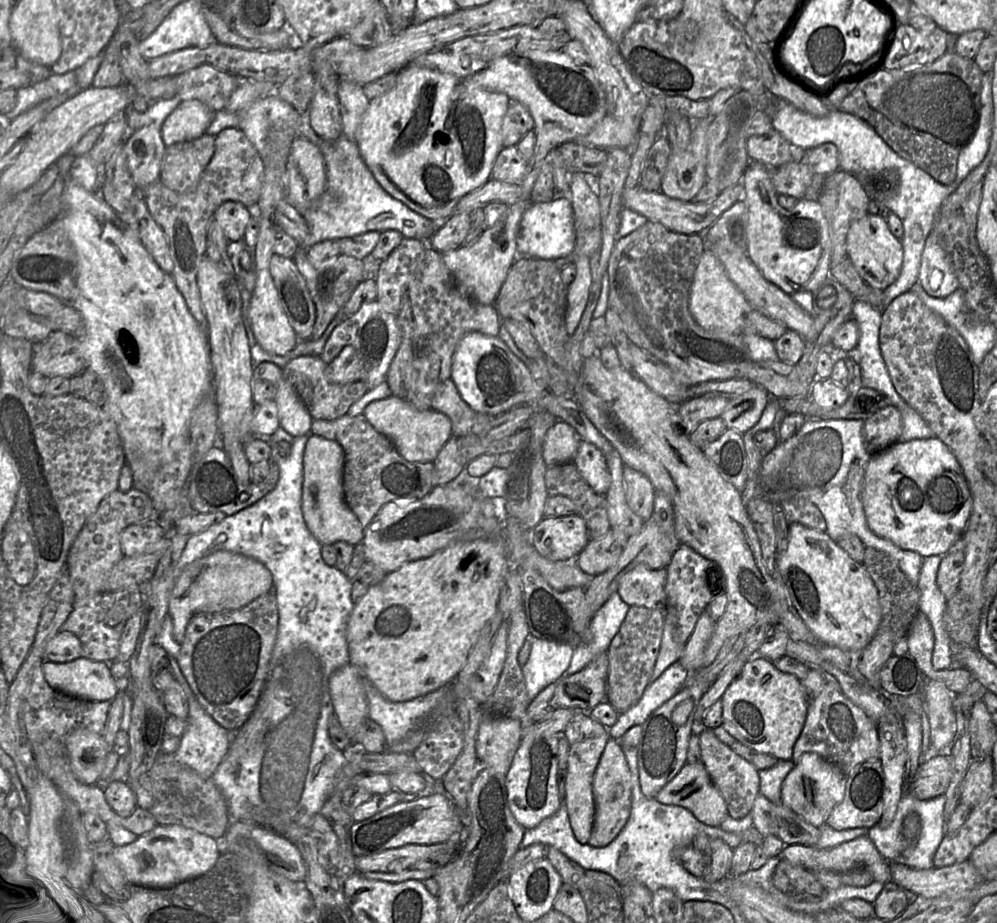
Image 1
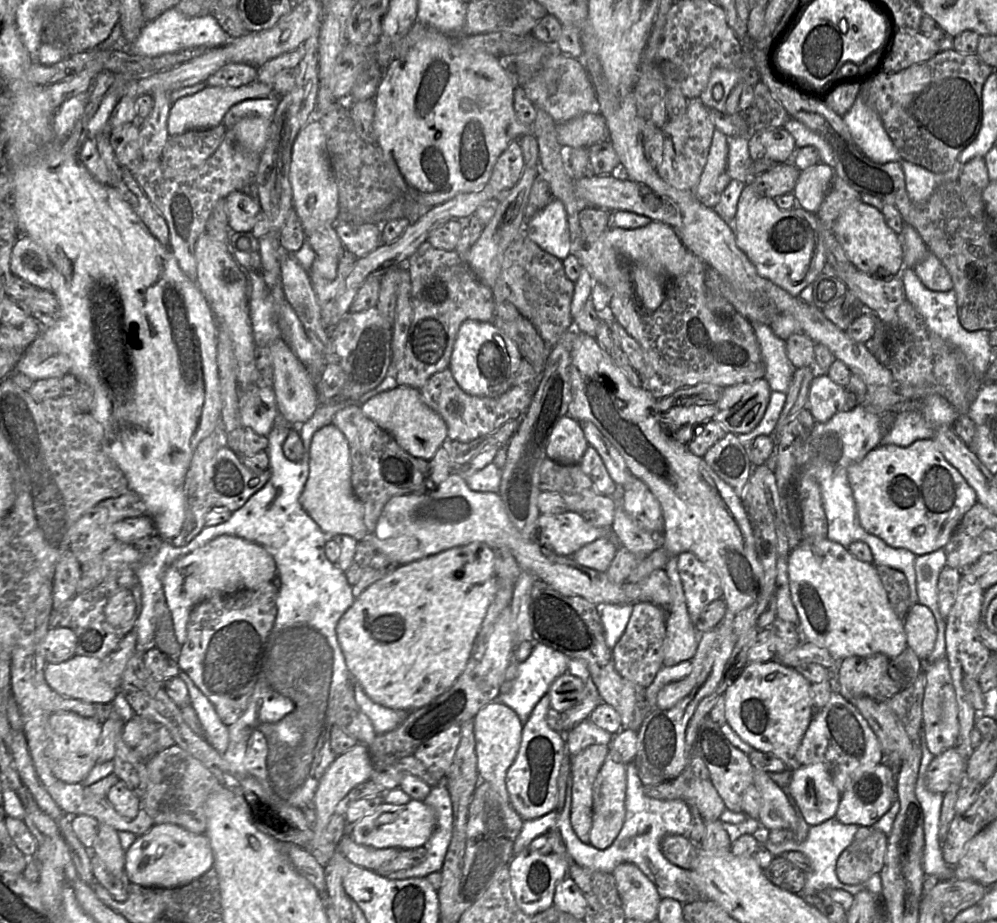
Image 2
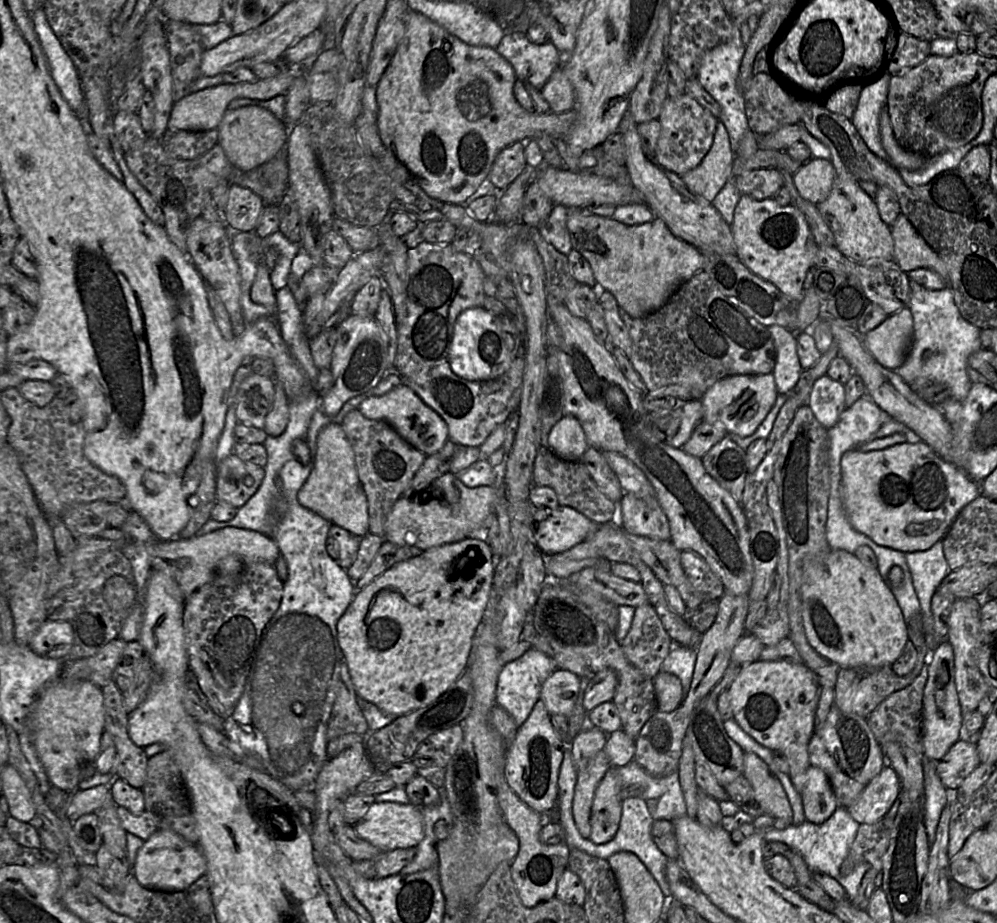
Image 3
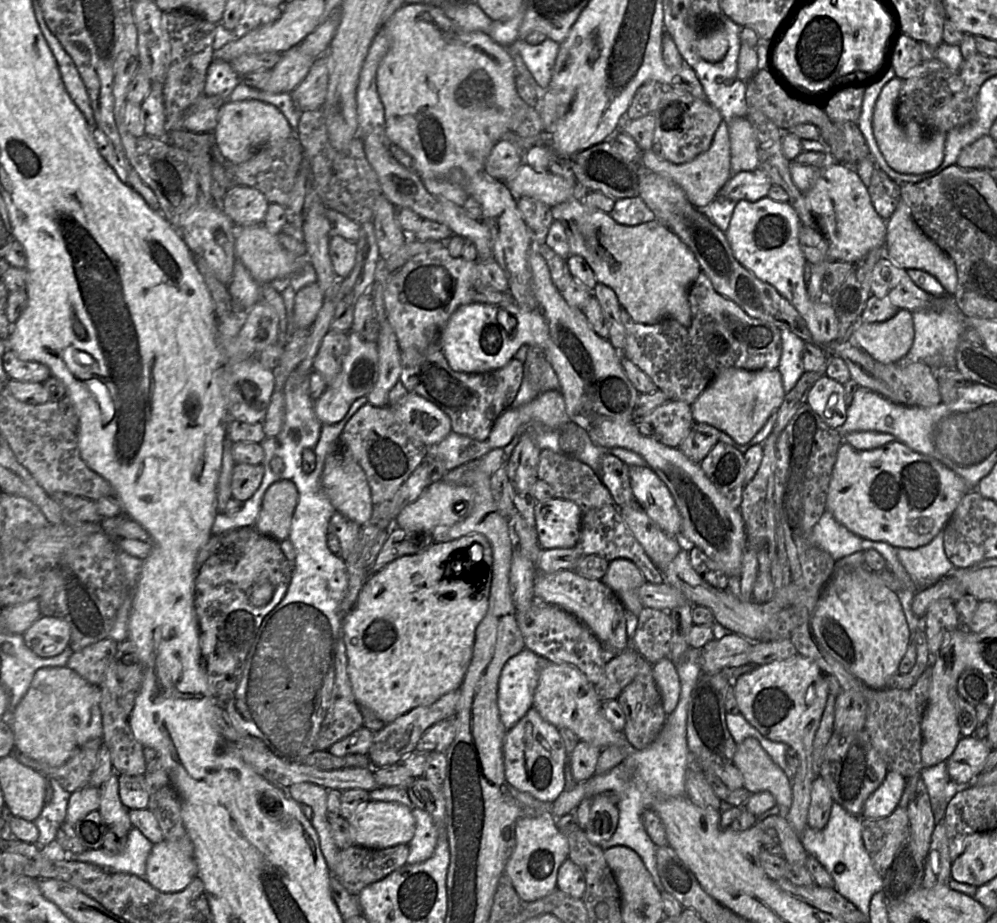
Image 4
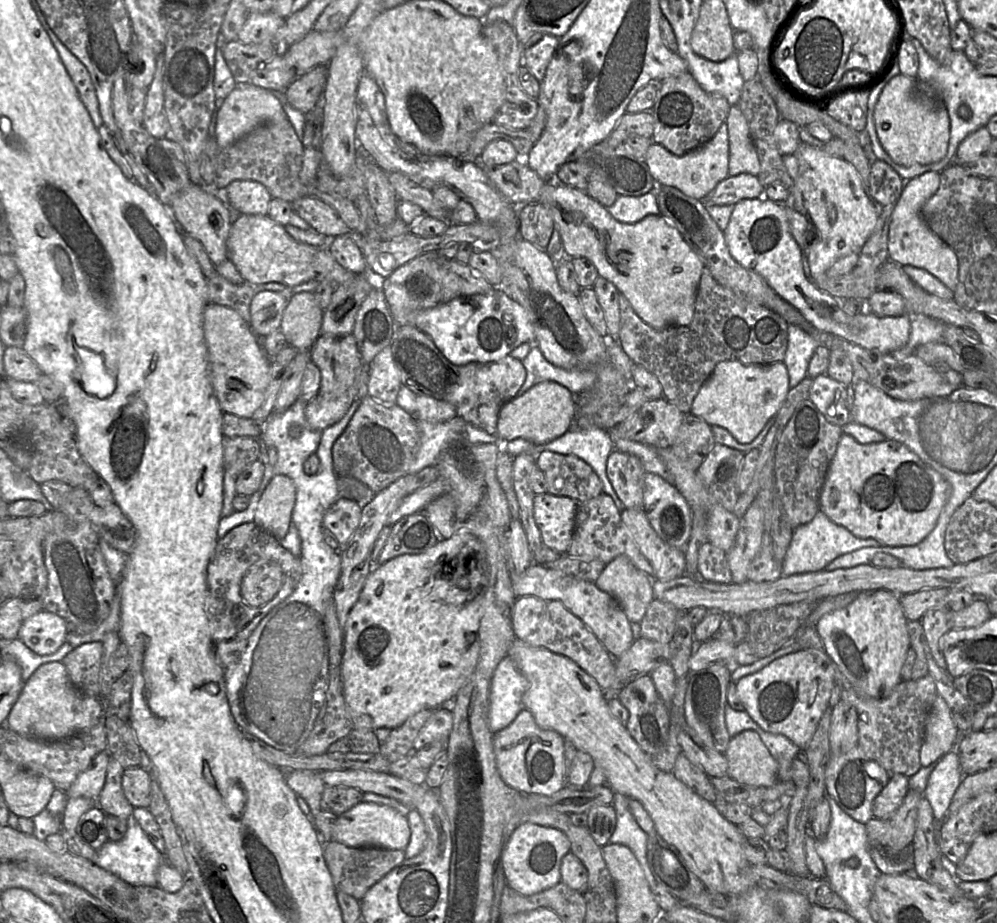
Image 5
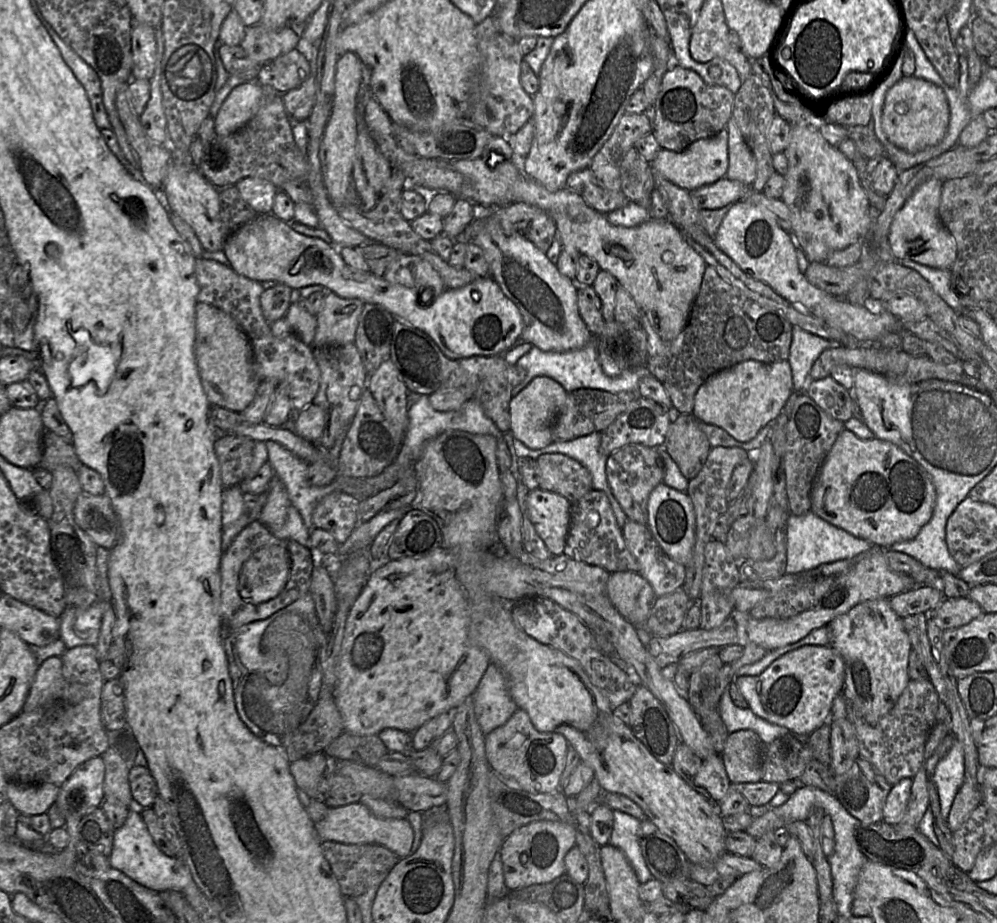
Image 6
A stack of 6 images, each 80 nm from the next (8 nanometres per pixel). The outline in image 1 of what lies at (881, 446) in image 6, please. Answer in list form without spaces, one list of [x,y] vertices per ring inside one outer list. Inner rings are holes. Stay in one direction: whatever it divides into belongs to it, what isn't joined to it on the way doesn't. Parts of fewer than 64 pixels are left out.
[[[935,437],[896,442],[872,455],[865,469],[861,499],[867,524],[875,534],[902,549],[914,551],[923,558],[943,556],[949,551],[962,536],[973,503],[972,493],[955,455]]]

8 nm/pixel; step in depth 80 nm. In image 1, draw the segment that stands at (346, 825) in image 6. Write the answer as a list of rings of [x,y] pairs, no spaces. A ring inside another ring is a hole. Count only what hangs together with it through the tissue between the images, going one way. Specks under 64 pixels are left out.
[[[436,793],[411,802],[401,802],[379,812],[372,818],[356,822],[351,827],[352,852],[355,857],[374,855],[406,845],[445,843],[463,828],[463,817],[446,793]]]

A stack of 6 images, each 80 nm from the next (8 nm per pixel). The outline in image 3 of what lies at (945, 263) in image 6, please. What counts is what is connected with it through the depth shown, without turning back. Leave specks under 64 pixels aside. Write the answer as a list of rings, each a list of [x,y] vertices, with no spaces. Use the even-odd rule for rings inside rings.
[[[900,213],[890,226],[894,248],[893,259],[904,272],[927,268],[939,274],[949,286],[946,264],[927,244],[908,218]]]

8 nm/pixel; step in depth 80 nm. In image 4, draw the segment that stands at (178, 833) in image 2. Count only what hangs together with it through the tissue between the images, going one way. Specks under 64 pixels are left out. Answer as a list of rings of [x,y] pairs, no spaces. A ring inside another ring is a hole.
[[[166,839],[153,844],[144,878],[151,886],[164,893],[177,893],[186,889],[195,877],[194,856],[187,855]]]

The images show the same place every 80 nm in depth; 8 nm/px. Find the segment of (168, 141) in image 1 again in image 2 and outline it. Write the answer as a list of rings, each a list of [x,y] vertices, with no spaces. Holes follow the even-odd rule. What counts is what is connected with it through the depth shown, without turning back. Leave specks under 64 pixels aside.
[[[254,81],[239,87],[209,87],[185,96],[172,104],[168,120],[169,136],[179,135],[190,130],[208,130],[220,126],[225,113],[231,106],[247,99],[272,97],[274,89],[271,85]]]

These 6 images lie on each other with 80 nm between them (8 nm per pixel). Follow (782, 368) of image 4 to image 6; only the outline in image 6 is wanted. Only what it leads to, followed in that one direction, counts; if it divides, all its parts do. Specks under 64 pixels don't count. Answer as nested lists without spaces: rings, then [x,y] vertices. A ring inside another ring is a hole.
[[[792,325],[792,342],[787,361],[791,366],[794,391],[807,393],[807,383],[812,381],[809,372],[814,362],[824,350],[837,345],[838,343],[835,341],[809,333],[797,325]]]

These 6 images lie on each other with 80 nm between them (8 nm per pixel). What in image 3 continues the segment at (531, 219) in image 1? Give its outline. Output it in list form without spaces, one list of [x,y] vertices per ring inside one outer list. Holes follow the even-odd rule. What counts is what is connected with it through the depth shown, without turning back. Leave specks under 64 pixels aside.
[[[555,204],[548,219],[537,230],[546,242],[562,254],[567,256],[572,250],[567,229],[567,207]]]

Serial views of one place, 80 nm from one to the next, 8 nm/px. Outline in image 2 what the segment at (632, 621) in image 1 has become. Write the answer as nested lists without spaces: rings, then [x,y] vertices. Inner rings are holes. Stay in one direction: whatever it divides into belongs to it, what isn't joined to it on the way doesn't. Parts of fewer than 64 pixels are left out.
[[[634,602],[626,629],[620,640],[612,648],[614,667],[618,674],[647,688],[663,666],[665,633],[665,616],[662,609],[650,602]]]

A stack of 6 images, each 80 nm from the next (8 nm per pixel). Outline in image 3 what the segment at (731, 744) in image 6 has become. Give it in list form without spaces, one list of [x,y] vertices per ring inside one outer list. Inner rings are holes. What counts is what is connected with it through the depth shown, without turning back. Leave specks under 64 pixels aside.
[[[745,752],[744,776],[751,783],[754,792],[753,804],[761,808],[765,815],[793,824],[793,810],[780,780],[772,773],[768,764],[753,752]]]

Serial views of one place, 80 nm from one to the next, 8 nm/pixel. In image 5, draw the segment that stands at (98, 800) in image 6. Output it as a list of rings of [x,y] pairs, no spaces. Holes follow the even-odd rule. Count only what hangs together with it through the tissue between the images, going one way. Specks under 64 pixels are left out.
[[[108,751],[98,754],[90,767],[77,777],[67,791],[64,791],[67,799],[87,797],[97,800],[106,781],[109,760],[110,754]]]

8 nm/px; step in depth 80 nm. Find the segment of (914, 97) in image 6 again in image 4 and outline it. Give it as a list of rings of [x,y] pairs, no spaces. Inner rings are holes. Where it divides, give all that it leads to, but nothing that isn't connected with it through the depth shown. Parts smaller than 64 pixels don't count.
[[[897,76],[883,87],[874,106],[873,133],[878,147],[888,164],[902,173],[922,174],[936,169],[943,161],[946,134],[930,132],[916,121],[901,125],[896,120],[895,108],[903,80]]]

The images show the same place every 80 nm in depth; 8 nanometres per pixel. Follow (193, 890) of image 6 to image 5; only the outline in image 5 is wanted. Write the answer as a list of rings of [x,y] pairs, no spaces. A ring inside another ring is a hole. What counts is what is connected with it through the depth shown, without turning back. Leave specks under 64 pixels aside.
[[[130,819],[125,836],[120,841],[107,841],[97,850],[94,864],[135,887],[155,887],[157,886],[157,869],[164,859],[164,855],[152,844],[141,826],[134,819]]]

